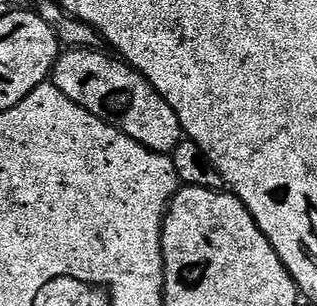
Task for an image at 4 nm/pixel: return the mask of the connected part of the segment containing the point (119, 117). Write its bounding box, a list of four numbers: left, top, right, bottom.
[52,48,184,154]

